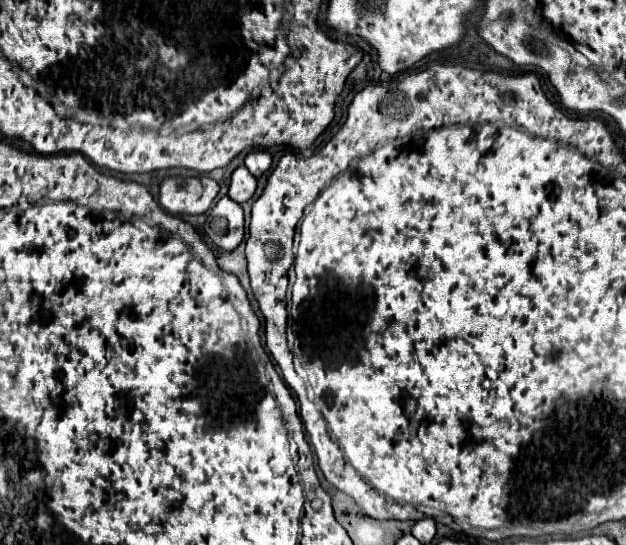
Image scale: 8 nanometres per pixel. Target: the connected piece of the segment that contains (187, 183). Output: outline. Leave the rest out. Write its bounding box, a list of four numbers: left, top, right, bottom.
[160,175,218,215]

